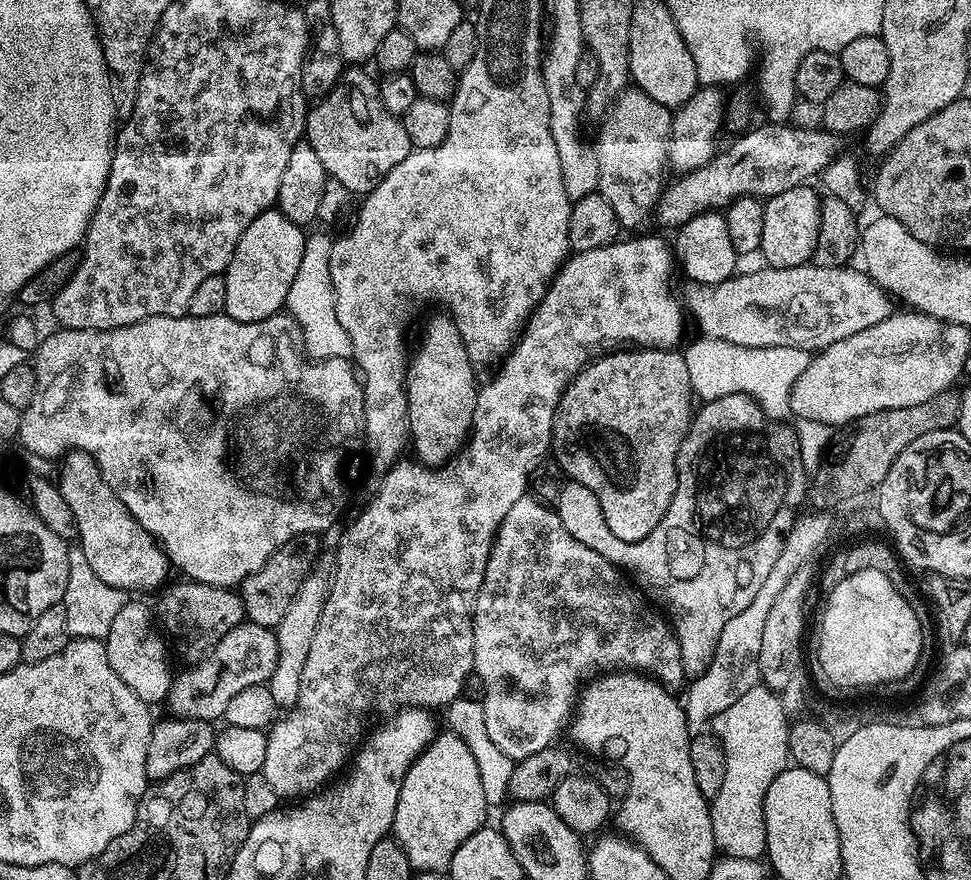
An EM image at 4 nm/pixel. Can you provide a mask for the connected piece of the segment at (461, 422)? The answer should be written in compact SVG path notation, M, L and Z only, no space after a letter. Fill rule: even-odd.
M451 315L436 316L424 328L424 337L416 348L416 353L411 353L406 364L404 377L404 389L408 399L408 430L410 433L410 448L415 459L423 464L426 460L432 460L432 468L438 468L448 463L461 448L464 447L472 430L468 423L468 416L474 418L476 409L476 384L477 369L472 363L470 354L462 342L462 334L458 330L456 321Z

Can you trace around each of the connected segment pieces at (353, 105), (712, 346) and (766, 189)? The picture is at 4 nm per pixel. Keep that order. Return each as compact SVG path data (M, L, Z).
M345 67L339 82L307 109L304 121L306 143L322 158L329 177L338 179L352 194L373 192L378 182L414 151L403 119L382 106L379 83L364 70Z
M699 337L700 340L692 343L683 351L686 368L689 371L690 384L693 395L708 403L724 398L728 394L744 393L759 401L764 410L768 408L781 411L791 399L792 388L808 368L804 365L804 357L809 355L806 351L790 347L738 347L732 343L722 342L721 339Z
M763 122L757 123L751 130L737 135L736 142L729 146L728 152L719 151L711 160L701 166L685 171L681 180L676 180L667 185L664 195L660 199L658 220L665 224L669 230L681 228L690 218L700 212L709 210L724 210L739 196L755 196L767 198L782 194L782 190L790 190L799 184L808 184L821 175L823 170L834 161L841 153L841 137L833 132L826 132L816 128L791 128L788 122Z

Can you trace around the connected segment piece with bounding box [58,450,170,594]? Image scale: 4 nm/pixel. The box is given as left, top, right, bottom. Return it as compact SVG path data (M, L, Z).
M69 450L64 453L59 464L60 493L62 498L66 498L70 510L74 510L78 547L82 554L86 554L90 570L94 570L94 574L98 574L102 582L115 588L123 588L129 594L140 594L136 592L144 592L147 588L159 589L169 579L167 576L170 573L164 549L134 519L130 510L126 510L114 490L110 490L94 458L85 452Z

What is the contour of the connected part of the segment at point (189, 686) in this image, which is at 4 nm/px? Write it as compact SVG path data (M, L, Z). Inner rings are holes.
M251 622L238 625L230 634L212 647L212 651L198 660L192 668L177 675L168 691L167 706L172 707L175 716L185 716L195 720L216 722L223 717L226 705L234 698L234 694L246 690L246 686L267 684L274 674L280 650L276 641L276 633L266 626L258 626Z

